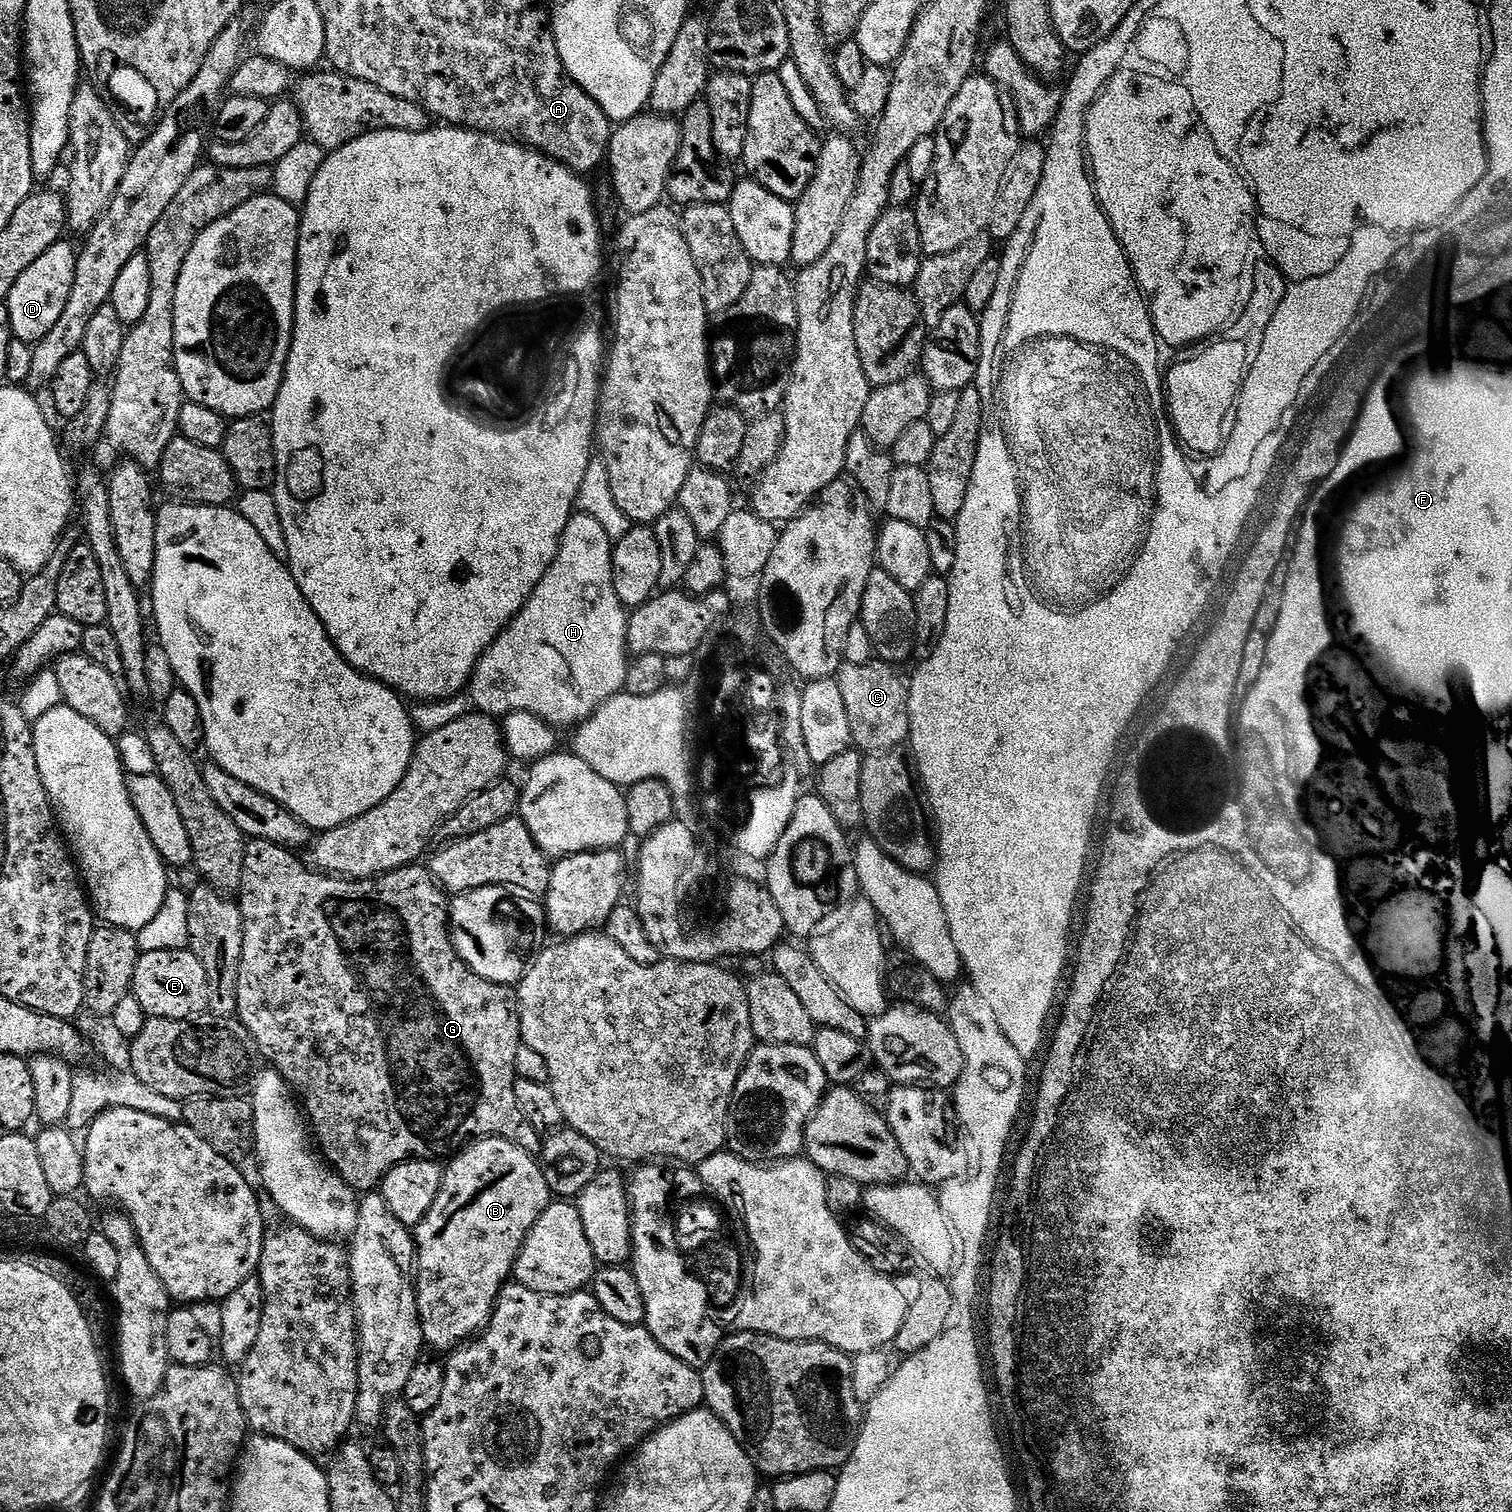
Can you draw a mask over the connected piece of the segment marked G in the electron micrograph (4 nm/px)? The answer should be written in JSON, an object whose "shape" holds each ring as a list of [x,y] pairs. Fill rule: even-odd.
{"shape":[[[265,840],[247,845],[244,874],[238,889],[244,941],[234,1005],[240,1010],[240,1020],[255,1047],[256,1044],[260,1047],[261,1054],[272,1063],[269,1065],[288,1081],[288,1087],[302,1101],[302,1108],[308,1111],[307,1123],[325,1161],[351,1186],[353,1192],[367,1194],[383,1181],[384,1173],[391,1168],[408,1160],[451,1157],[473,1138],[489,1135],[490,1128],[484,1124],[504,1124],[515,1112],[517,1114],[516,1059],[522,1047],[520,1005],[509,985],[483,980],[461,960],[450,935],[449,897],[427,867],[399,868],[371,880],[345,880],[315,871],[296,856],[299,855]]]}

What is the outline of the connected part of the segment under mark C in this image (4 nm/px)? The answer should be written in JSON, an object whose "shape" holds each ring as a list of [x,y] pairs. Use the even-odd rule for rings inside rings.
{"shape":[[[887,661],[864,665],[843,665],[838,672],[839,690],[846,705],[853,745],[865,755],[883,755],[895,751],[909,739],[907,683]]]}

